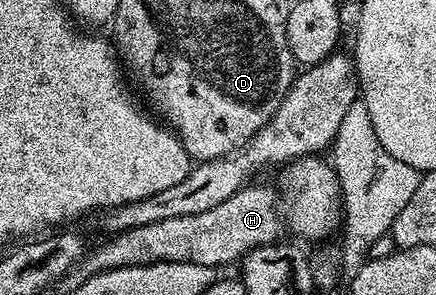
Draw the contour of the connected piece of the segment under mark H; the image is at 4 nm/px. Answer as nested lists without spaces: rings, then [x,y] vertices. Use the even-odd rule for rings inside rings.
[[[247,184],[237,190],[223,204],[215,204],[207,212],[191,216],[175,216],[155,224],[114,233],[102,246],[88,251],[79,263],[80,277],[90,278],[104,270],[138,266],[148,262],[190,262],[220,268],[228,262],[240,263],[241,259],[257,246],[271,246],[283,232],[283,218],[274,191],[265,186]]]

